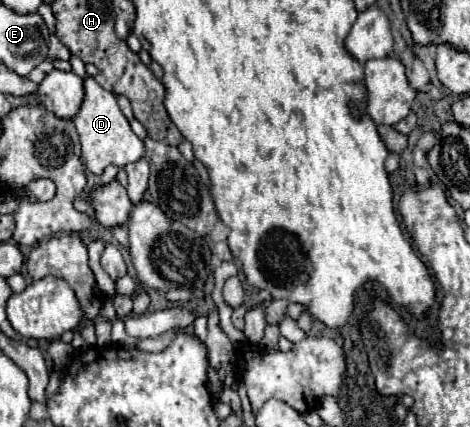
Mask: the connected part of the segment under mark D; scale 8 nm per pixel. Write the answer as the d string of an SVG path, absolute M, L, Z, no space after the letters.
M84 76L84 100L72 122L80 136L82 160L92 174L102 174L110 164L124 168L126 164L136 162L144 156L144 144L132 132L126 116L120 112L116 96L112 92L106 92L92 76Z

